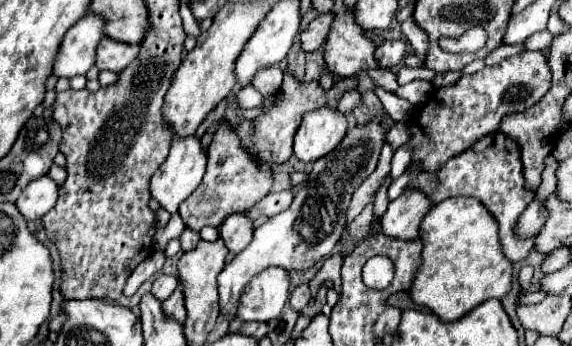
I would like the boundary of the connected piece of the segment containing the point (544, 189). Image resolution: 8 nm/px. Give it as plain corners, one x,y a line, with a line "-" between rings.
548,155
548,159
546,159
546,169
544,169
544,173
542,173
542,183
540,183
540,187
536,189
536,201
546,201
552,193
554,193
554,189
556,189
556,183
554,183
554,169
556,169
556,159
554,159
554,155

